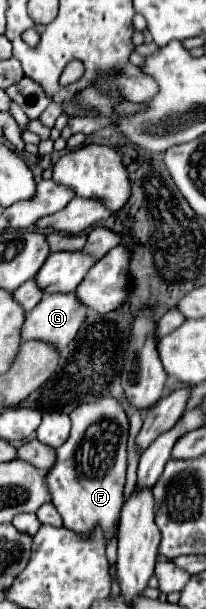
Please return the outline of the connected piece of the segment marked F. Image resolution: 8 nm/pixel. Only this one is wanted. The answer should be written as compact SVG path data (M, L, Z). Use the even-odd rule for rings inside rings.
M101 398L95 404L75 408L71 412L71 422L73 428L67 442L57 448L55 464L45 472L45 486L65 528L87 536L101 524L105 538L109 538L123 502L129 420L115 398Z

